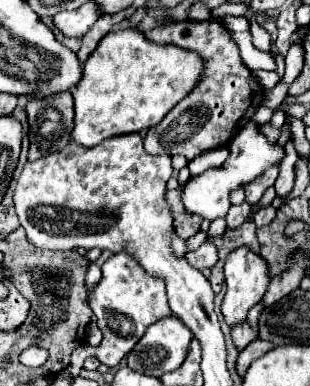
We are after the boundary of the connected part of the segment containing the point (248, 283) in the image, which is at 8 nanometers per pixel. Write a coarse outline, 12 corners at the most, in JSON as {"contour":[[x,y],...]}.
{"contour":[[239,246],[225,262],[227,324],[247,310],[269,286],[269,264]]}

